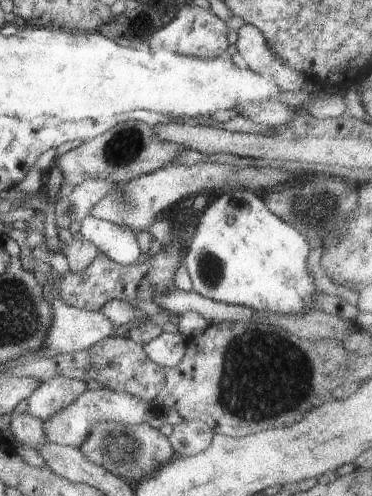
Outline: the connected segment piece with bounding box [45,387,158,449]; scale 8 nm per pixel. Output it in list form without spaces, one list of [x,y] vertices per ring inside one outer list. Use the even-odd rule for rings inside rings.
[[[104,387],[97,388],[97,390],[86,389],[67,408],[51,417],[50,423],[45,426],[45,432],[49,443],[68,445],[79,449],[95,424],[110,421],[123,425],[139,425],[156,415],[158,415],[156,410],[152,410],[149,404],[146,404],[142,399],[130,396],[128,393],[109,391]]]

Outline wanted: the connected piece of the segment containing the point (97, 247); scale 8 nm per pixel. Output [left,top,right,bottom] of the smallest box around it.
[80,214,139,266]

